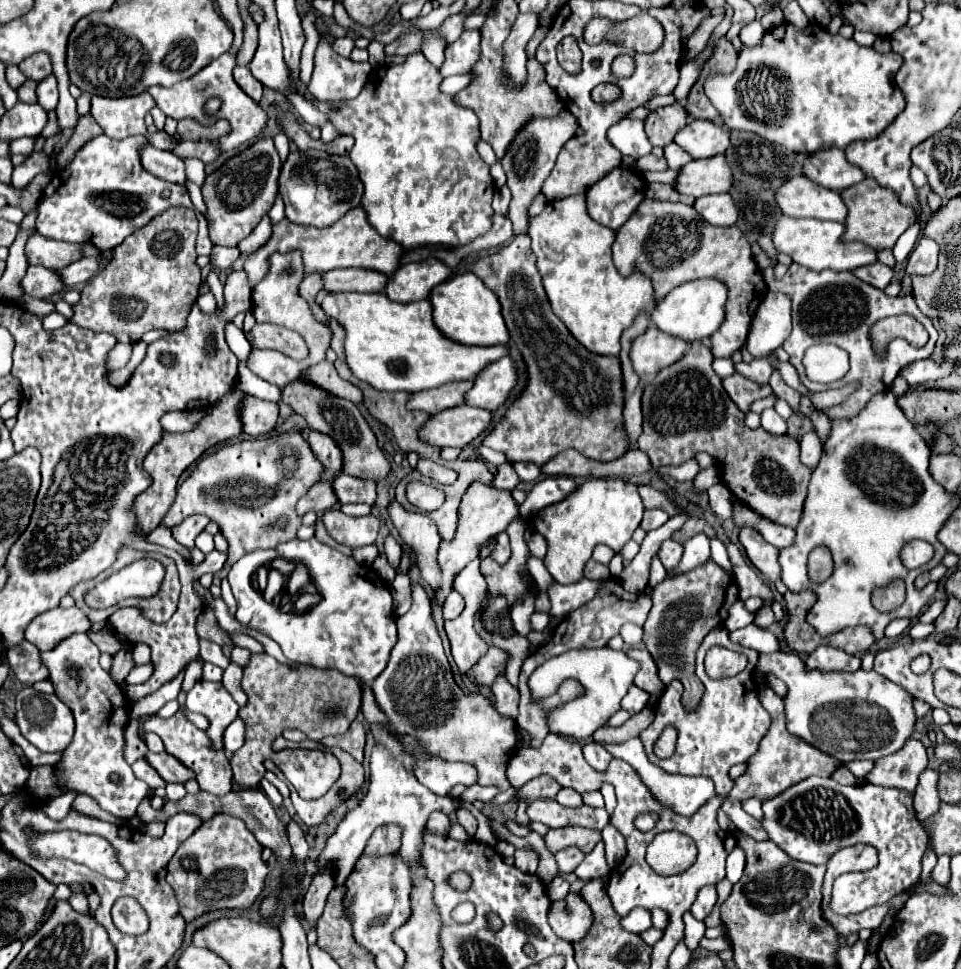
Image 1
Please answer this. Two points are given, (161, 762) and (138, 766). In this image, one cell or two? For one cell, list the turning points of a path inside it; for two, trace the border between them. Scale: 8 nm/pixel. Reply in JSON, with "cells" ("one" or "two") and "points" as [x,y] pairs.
{"cells":"two","points":[[144,758],[166,782]]}

